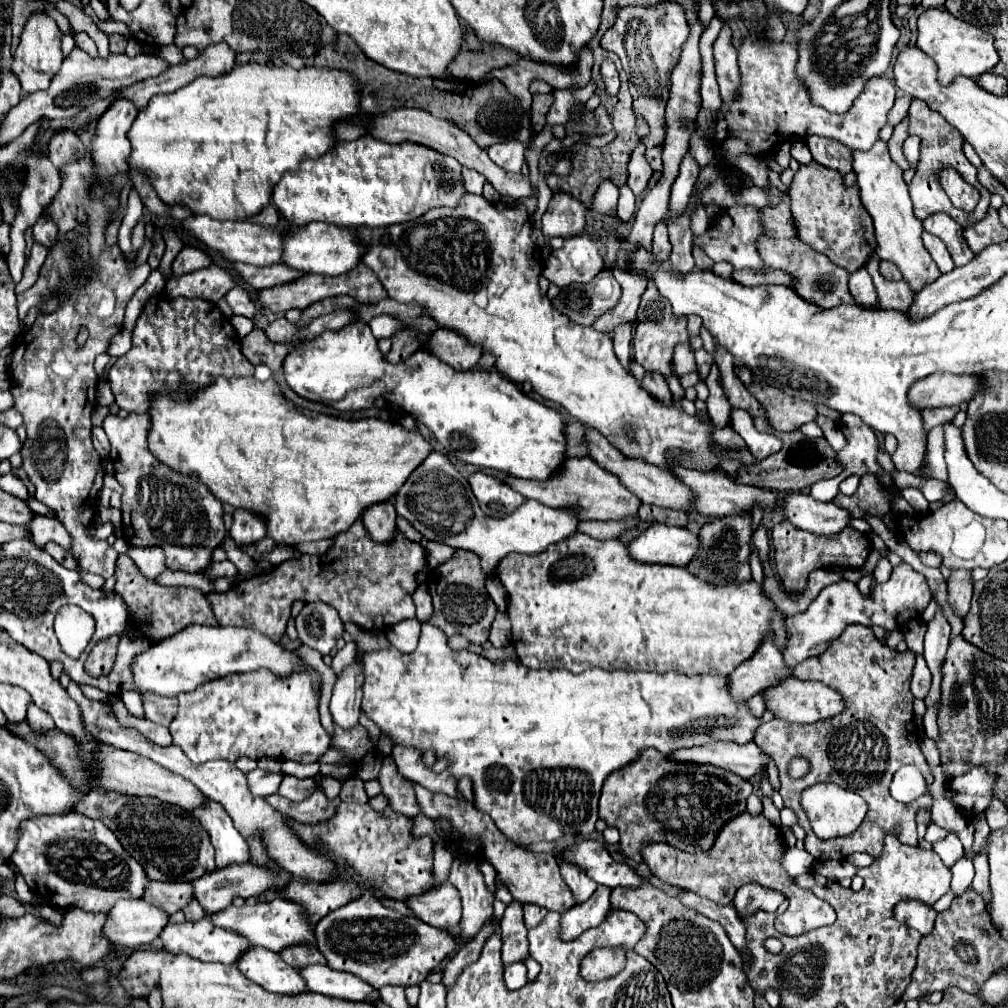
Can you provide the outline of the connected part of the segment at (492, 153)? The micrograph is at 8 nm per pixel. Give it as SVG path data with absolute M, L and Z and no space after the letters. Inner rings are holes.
M517 140L503 142L501 146L491 146L487 152L489 152L489 158L503 170L521 172L521 166L525 160L525 148Z

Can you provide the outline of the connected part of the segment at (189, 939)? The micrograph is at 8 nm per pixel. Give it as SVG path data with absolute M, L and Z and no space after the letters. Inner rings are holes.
M203 918L199 922L183 922L183 924L169 924L163 928L161 936L165 950L173 954L189 954L191 958L203 960L203 962L221 962L221 964L235 964L241 954L245 954L251 948L251 942L243 938L239 932L225 930L215 926L211 920Z

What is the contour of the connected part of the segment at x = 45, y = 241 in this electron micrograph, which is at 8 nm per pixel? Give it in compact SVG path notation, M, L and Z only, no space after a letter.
M39 218L33 226L33 240L41 242L47 248L53 248L57 244L57 226L51 218Z

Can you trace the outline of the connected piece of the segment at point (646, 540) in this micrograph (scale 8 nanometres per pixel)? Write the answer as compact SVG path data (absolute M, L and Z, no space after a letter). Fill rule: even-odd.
M655 524L645 530L637 540L633 540L627 548L631 556L639 562L687 568L699 550L699 538L687 528Z

